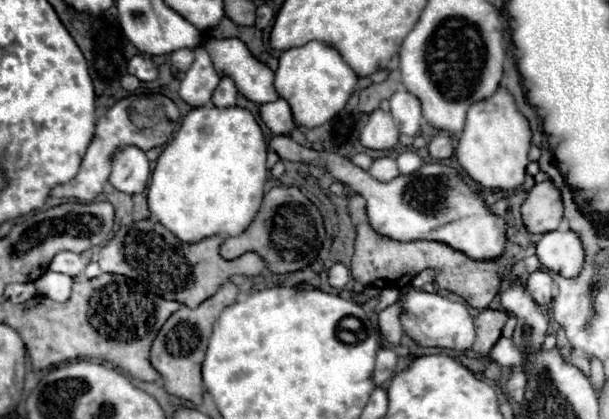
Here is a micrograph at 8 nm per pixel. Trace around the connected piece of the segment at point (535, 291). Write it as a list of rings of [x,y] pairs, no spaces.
[[[538,269],[528,275],[526,291],[538,305],[548,305],[552,301],[552,275],[544,269]]]

